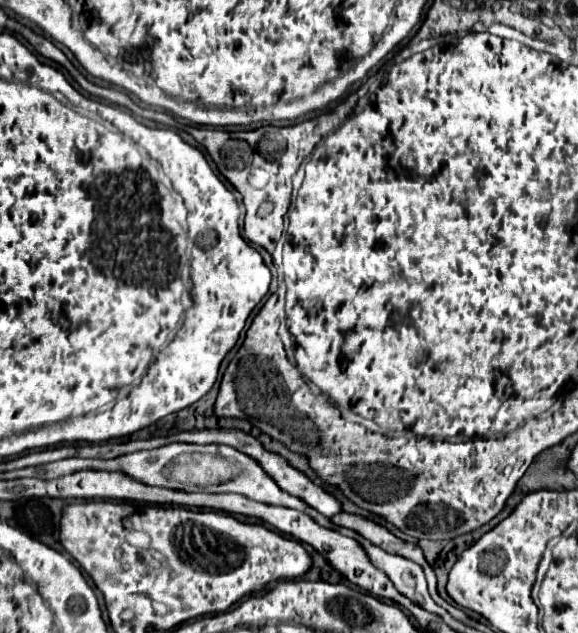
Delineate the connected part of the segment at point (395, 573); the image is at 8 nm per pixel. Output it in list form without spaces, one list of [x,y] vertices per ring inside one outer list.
[[[361,535],[357,539],[363,545],[363,549],[367,551],[371,563],[375,567],[383,569],[389,575],[389,579],[395,583],[395,587],[399,589],[399,593],[403,593],[411,601],[419,603],[427,611],[437,613],[437,615],[443,617],[443,607],[439,607],[431,599],[431,595],[427,591],[427,581],[425,581],[425,575],[423,575],[421,565],[413,563],[411,559],[405,559],[405,557],[399,557],[399,555],[391,555],[391,553],[379,549],[377,545],[371,545],[371,541],[367,541]]]

